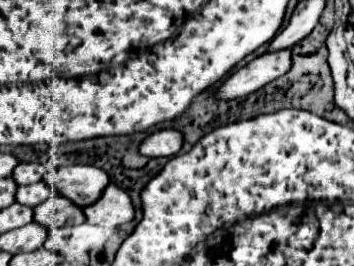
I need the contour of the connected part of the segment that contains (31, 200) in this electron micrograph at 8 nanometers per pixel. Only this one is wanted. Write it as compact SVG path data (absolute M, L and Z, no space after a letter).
M44 181L36 183L36 185L26 185L26 187L18 187L16 191L16 201L20 205L28 205L28 207L36 207L42 201L46 201L50 195L54 193L52 187L48 187Z

